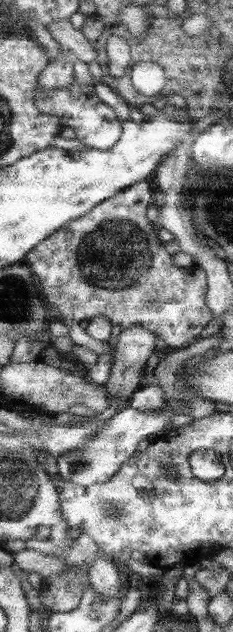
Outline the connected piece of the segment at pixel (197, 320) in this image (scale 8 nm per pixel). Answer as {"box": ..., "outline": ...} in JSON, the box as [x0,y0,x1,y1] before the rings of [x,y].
{"box":[24,178,213,353],"outline":[[[146,178],[144,180],[135,182],[133,185],[127,186],[122,192],[118,192],[114,196],[107,198],[105,201],[102,201],[99,206],[96,206],[89,214],[78,218],[77,221],[71,221],[69,225],[64,226],[62,229],[58,229],[56,233],[53,233],[52,236],[48,236],[44,241],[40,241],[36,247],[30,250],[30,254],[24,258],[26,260],[26,266],[30,269],[30,272],[33,274],[40,291],[42,292],[42,298],[44,301],[60,312],[59,319],[64,326],[68,327],[68,334],[72,338],[75,344],[78,346],[86,346],[88,350],[94,350],[96,353],[97,348],[99,347],[99,341],[94,340],[85,332],[84,323],[89,322],[97,316],[105,316],[112,325],[121,326],[121,329],[132,328],[139,326],[140,328],[145,328],[153,334],[155,334],[160,340],[166,342],[168,349],[176,349],[182,346],[190,345],[195,342],[199,337],[200,333],[208,322],[212,320],[213,316],[211,310],[206,306],[205,296],[207,291],[207,276],[206,273],[196,264],[193,264],[191,267],[178,267],[172,261],[172,255],[166,251],[165,243],[162,242],[158,237],[158,227],[156,227],[150,220],[147,218],[147,210],[154,201],[153,197],[153,183],[151,178]]]}

